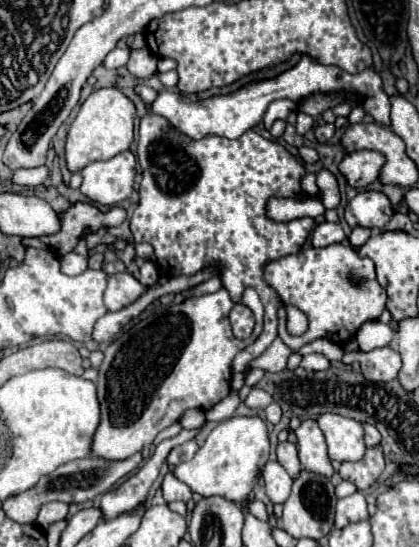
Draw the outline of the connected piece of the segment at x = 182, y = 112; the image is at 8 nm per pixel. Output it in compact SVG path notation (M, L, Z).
M301 55L299 63L295 67L283 71L281 75L277 75L273 79L251 81L251 83L243 85L241 89L227 93L227 95L215 95L209 99L189 99L187 95L183 95L179 91L163 89L163 91L159 91L157 99L153 101L151 111L155 115L165 117L175 129L189 135L191 139L201 139L205 135L219 135L219 137L227 137L227 139L237 139L245 131L249 131L261 123L269 103L273 103L275 99L291 99L295 103L301 103L303 99L317 95L317 93L355 93L361 99L361 107L375 121L379 121L383 125L391 123L389 121L389 111L391 111L389 95L383 91L381 77L373 67L367 67L365 71L351 75L351 73L347 73L335 65L323 65L309 55Z

